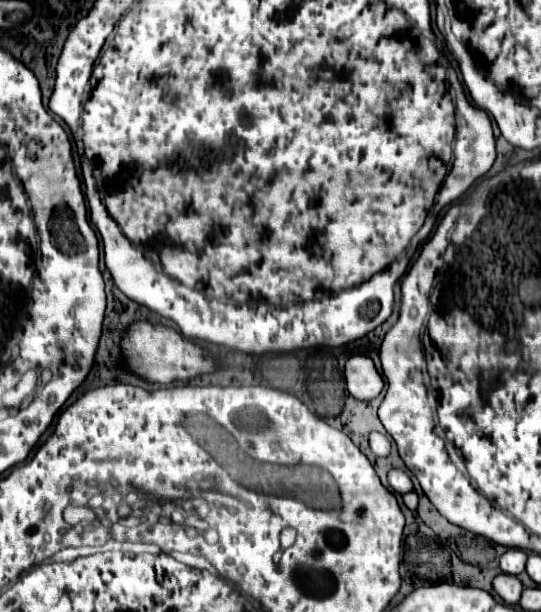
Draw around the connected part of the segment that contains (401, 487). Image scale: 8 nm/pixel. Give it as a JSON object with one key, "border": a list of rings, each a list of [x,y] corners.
{"border":[[[391,469],[389,471],[389,485],[393,491],[397,493],[407,493],[407,491],[413,491],[413,483],[409,479],[409,475],[401,469]]]}

